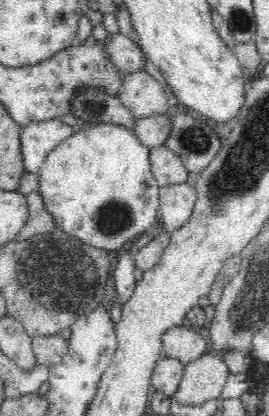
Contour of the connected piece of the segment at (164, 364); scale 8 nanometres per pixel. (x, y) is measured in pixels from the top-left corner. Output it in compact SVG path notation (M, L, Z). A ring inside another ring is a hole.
M164 355L153 370L151 377L153 391L163 392L168 397L174 396L184 380L184 372L183 362Z

